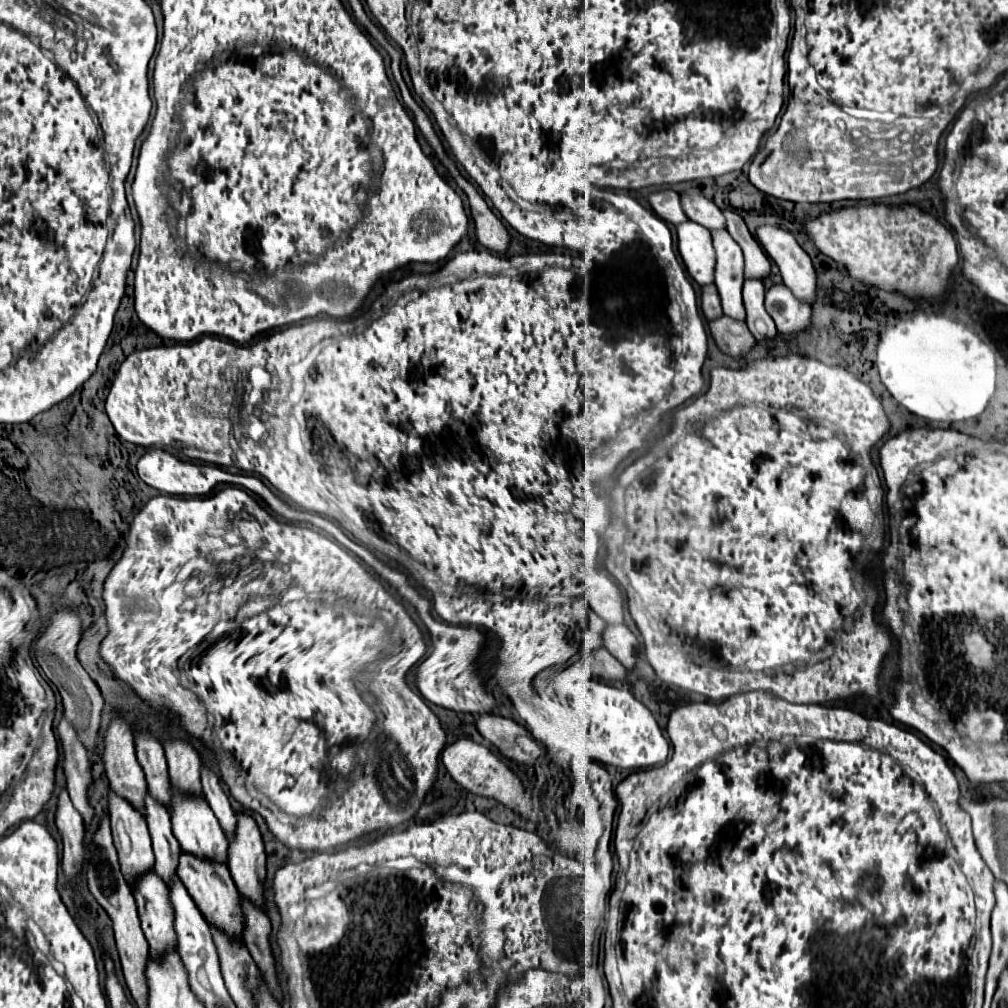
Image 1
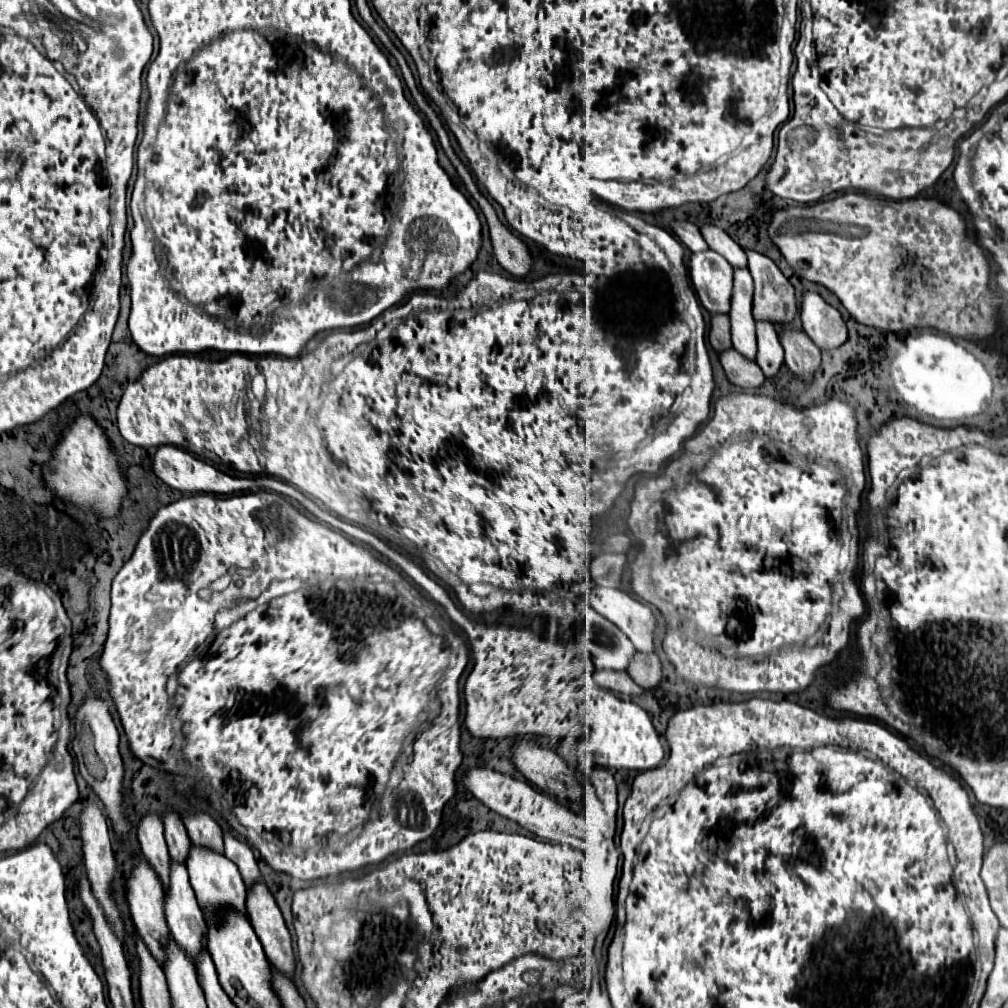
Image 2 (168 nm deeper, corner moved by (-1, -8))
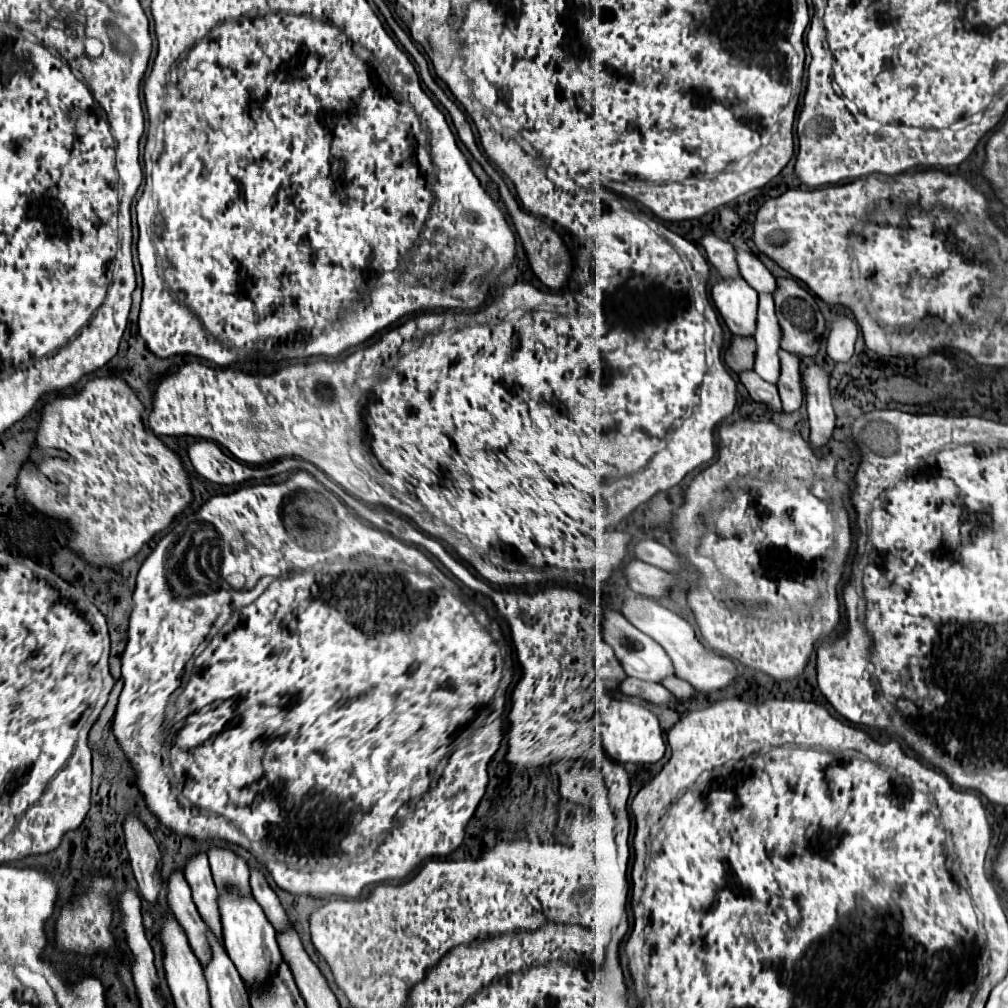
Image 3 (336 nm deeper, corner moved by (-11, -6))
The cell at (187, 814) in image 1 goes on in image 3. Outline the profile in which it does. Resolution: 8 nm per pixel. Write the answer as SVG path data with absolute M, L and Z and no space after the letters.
M225 890L219 892L219 910L223 922L225 948L235 968L239 970L243 982L267 982L267 978L271 978L271 974L275 972L275 966L283 962L283 956L277 946L275 930L271 922L265 918L261 906L255 902L253 896L243 898L239 892Z

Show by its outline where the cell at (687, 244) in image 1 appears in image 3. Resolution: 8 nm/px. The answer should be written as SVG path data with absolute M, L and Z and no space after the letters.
M743 278L721 280L713 286L713 302L735 336L755 336L757 292Z

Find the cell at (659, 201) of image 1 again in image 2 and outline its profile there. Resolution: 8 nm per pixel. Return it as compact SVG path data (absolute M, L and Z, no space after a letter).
M673 220L671 222L673 232L677 234L677 238L691 250L691 252L699 252L699 250L707 250L707 242L701 238L701 232L695 224L687 222L687 220Z

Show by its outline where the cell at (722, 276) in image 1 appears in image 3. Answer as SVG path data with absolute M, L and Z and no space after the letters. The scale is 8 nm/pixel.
M769 294L759 296L759 314L757 314L757 360L755 372L771 382L777 384L779 380L779 350L781 350L781 326L775 316L773 298Z

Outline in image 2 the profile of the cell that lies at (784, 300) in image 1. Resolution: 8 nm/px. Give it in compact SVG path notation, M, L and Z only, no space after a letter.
M791 326L783 328L779 338L785 350L785 364L789 366L789 370L801 380L811 380L813 372L821 362L821 350L813 344L813 340L809 340L809 336L805 336L803 330Z

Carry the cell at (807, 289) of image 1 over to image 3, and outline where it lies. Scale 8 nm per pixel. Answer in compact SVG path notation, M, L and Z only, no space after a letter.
M835 312L835 322L827 334L827 354L833 362L849 362L857 340L857 324L843 312Z

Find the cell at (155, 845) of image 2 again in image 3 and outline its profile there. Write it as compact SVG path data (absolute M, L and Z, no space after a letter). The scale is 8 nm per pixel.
M173 872L169 878L169 906L187 934L189 946L199 962L207 962L207 924L199 916L191 898L191 888L181 872Z

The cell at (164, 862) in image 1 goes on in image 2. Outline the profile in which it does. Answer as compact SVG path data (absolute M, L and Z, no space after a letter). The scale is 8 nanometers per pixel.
M171 860L169 884L165 890L165 918L171 930L171 936L181 944L191 960L197 956L199 948L205 948L205 918L197 904L195 892L189 884L185 864Z

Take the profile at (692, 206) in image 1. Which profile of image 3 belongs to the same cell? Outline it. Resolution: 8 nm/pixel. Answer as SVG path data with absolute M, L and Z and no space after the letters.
M737 250L737 264L745 282L759 294L773 294L775 292L775 278L771 272L761 264L757 256L745 250Z

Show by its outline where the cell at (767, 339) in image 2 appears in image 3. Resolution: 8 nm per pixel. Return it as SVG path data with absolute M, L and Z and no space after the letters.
M781 350L781 376L779 376L779 396L785 412L797 412L803 404L803 382L801 382L801 362L797 356Z

